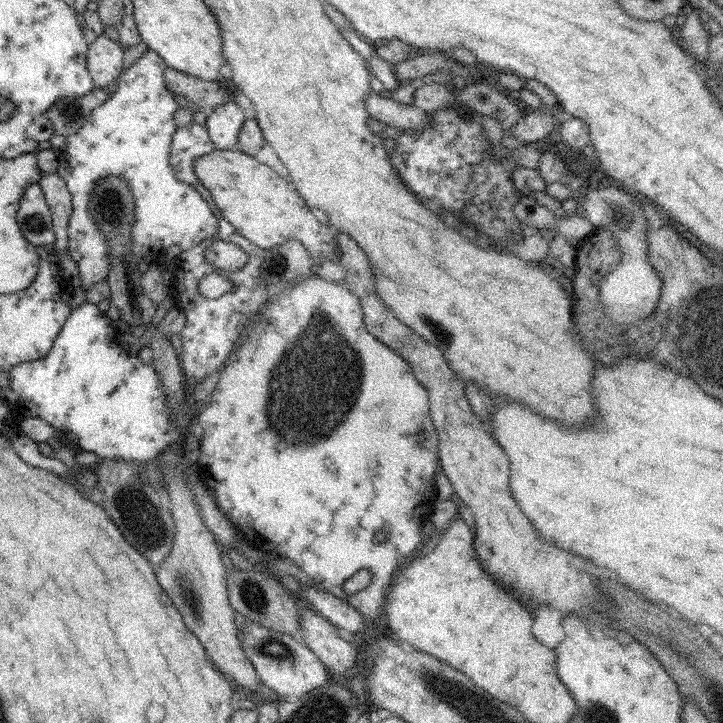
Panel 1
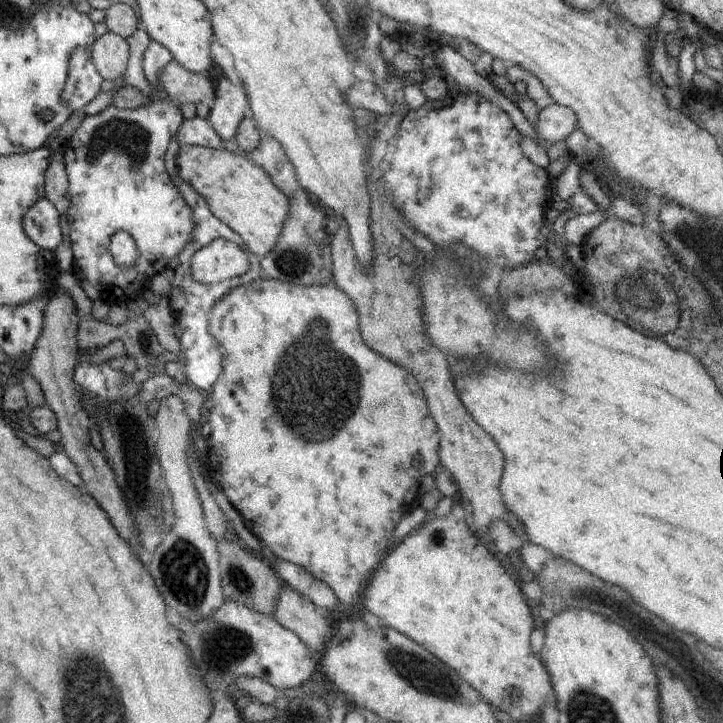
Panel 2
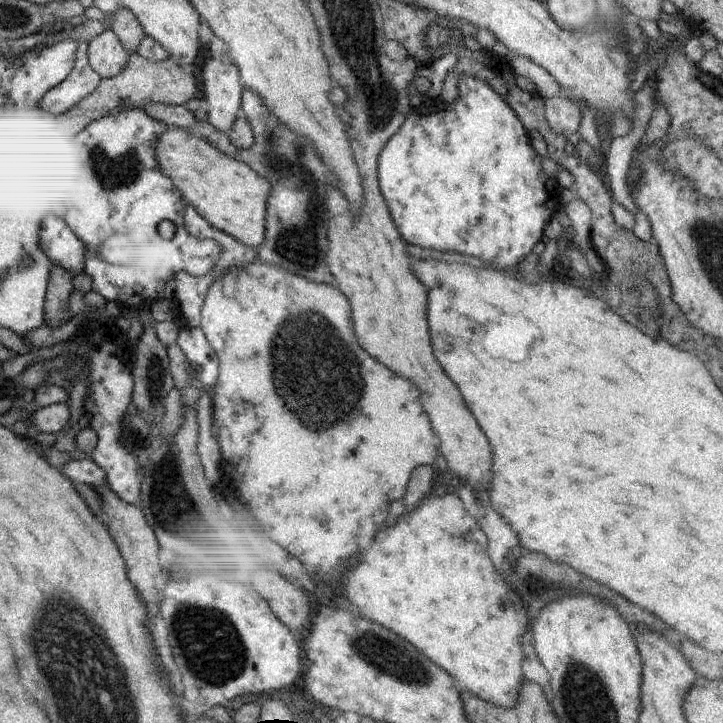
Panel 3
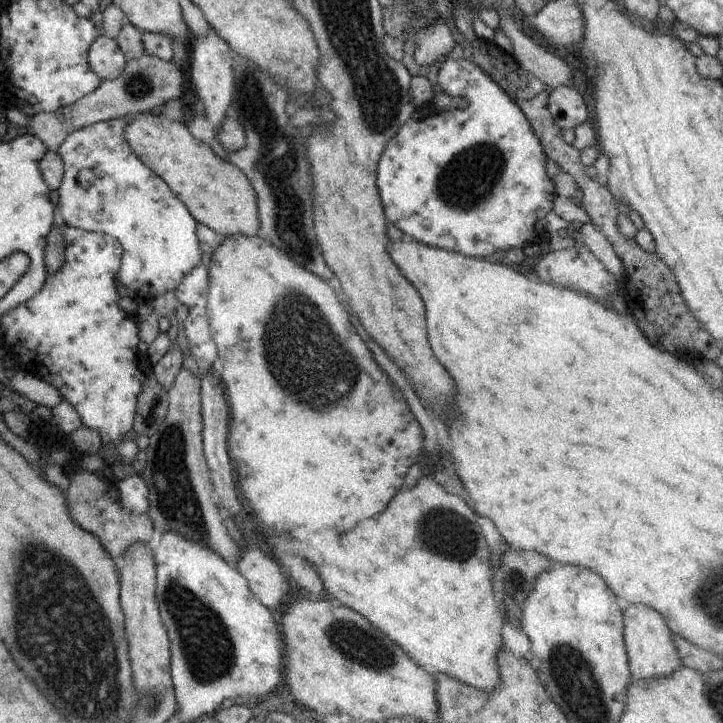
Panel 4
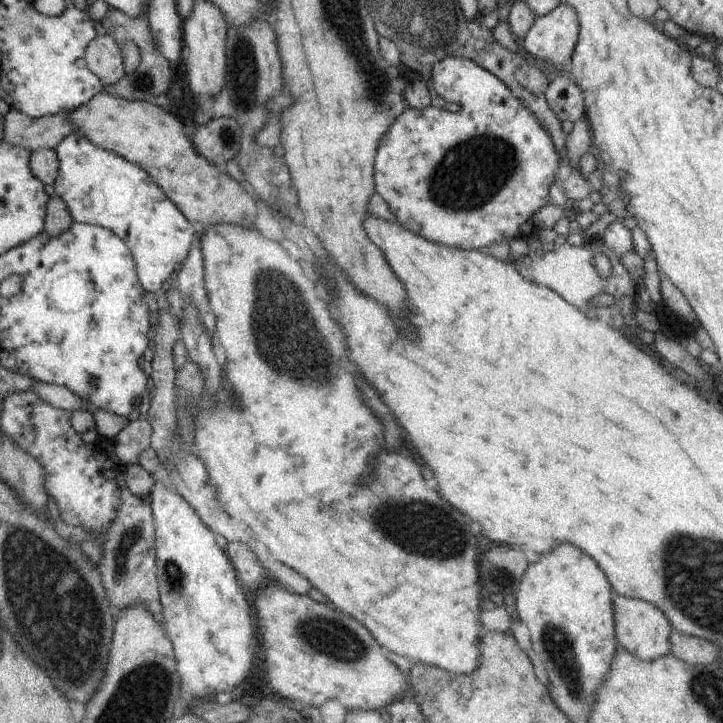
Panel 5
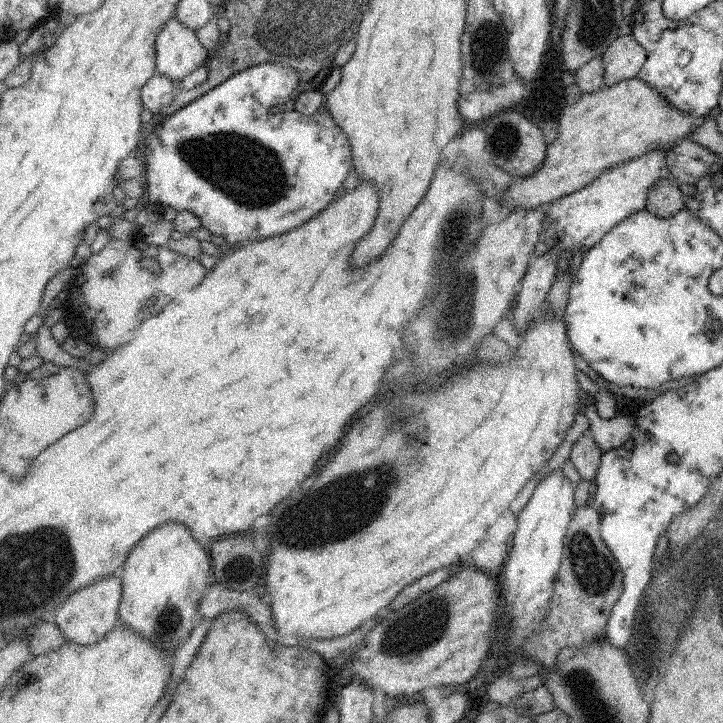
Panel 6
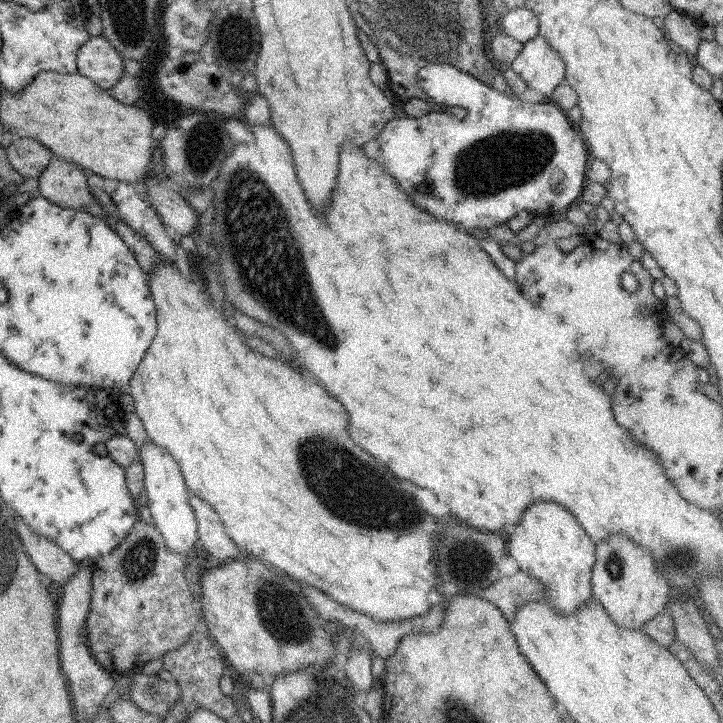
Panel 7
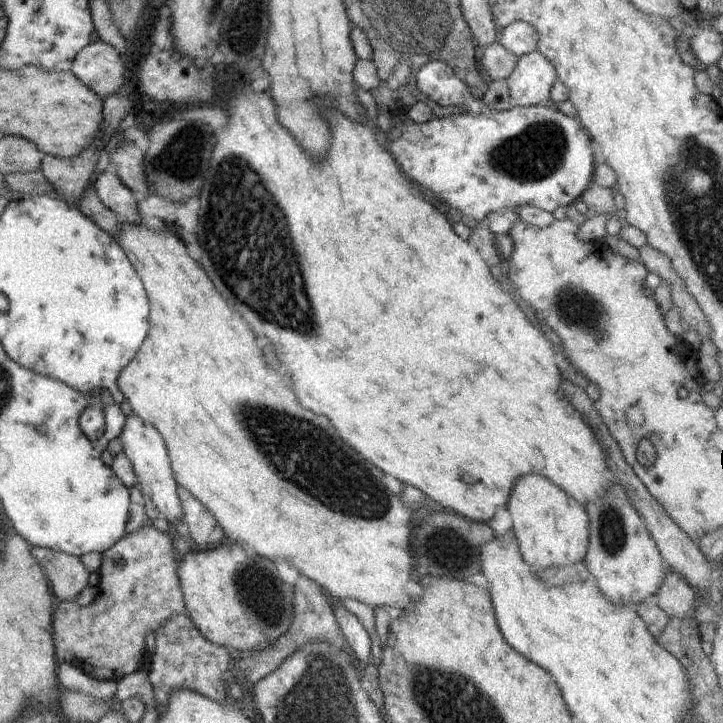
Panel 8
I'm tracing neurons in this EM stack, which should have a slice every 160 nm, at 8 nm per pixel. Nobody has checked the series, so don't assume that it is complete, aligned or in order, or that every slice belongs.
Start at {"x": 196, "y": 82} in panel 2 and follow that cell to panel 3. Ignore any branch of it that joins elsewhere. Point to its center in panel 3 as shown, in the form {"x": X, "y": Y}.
{"x": 143, "y": 82}

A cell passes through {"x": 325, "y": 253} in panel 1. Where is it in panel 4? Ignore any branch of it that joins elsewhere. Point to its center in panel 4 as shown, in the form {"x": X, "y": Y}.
{"x": 216, "y": 194}

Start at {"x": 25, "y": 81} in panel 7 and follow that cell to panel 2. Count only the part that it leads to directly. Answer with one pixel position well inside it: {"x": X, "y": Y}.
{"x": 84, "y": 84}

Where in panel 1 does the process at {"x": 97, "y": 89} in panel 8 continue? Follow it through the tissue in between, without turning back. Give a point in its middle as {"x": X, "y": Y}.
{"x": 105, "y": 59}

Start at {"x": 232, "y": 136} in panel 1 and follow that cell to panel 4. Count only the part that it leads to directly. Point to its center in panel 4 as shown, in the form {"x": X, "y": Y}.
{"x": 213, "y": 61}

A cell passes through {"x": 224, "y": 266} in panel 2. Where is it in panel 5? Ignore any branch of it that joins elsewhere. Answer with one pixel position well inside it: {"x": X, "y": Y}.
{"x": 102, "y": 190}

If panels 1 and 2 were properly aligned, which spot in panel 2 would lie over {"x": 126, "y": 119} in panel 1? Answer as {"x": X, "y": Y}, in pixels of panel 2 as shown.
{"x": 132, "y": 116}

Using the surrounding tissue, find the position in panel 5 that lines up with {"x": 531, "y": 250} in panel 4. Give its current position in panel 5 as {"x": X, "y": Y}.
{"x": 531, "y": 250}

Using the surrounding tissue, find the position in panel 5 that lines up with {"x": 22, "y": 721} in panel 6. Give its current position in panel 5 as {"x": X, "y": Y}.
{"x": 700, "y": 721}

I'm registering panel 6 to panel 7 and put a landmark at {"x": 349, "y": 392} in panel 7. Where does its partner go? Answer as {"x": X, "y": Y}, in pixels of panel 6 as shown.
{"x": 373, "y": 392}

